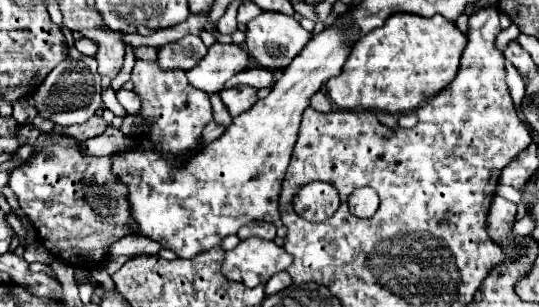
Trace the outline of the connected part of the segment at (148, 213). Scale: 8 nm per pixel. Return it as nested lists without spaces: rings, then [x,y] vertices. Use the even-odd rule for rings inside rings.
[[[340,16],[332,28],[328,28],[328,30],[316,34],[316,36],[308,42],[308,46],[296,56],[296,60],[292,62],[292,66],[288,66],[288,70],[284,70],[282,78],[274,84],[272,92],[270,92],[264,100],[258,100],[248,112],[236,116],[236,118],[234,118],[234,124],[230,124],[230,126],[226,128],[226,132],[224,132],[218,140],[214,140],[212,144],[204,144],[204,140],[202,140],[202,130],[204,130],[204,126],[212,120],[212,106],[210,106],[208,94],[204,94],[204,92],[196,90],[194,86],[190,86],[190,82],[188,82],[184,70],[162,70],[162,68],[158,66],[158,62],[136,60],[136,66],[134,66],[134,70],[132,70],[134,92],[136,92],[136,94],[140,96],[140,100],[142,100],[142,112],[140,112],[140,114],[146,116],[148,120],[152,120],[152,130],[150,130],[146,136],[138,138],[138,144],[142,146],[142,150],[114,154],[112,170],[120,174],[118,178],[120,178],[120,180],[128,186],[128,190],[130,190],[132,218],[138,222],[138,234],[144,234],[144,236],[148,236],[148,238],[152,238],[152,240],[164,244],[166,248],[174,250],[180,258],[192,258],[192,256],[196,256],[196,254],[200,254],[200,252],[204,252],[204,250],[210,250],[210,248],[218,246],[220,240],[222,240],[224,236],[236,234],[240,226],[244,226],[244,224],[248,224],[248,222],[252,222],[252,220],[264,220],[264,222],[278,222],[278,220],[280,220],[278,196],[280,196],[282,180],[284,180],[284,174],[286,174],[286,168],[288,168],[288,162],[290,162],[290,156],[292,156],[292,148],[294,148],[294,144],[296,144],[296,134],[298,134],[298,126],[300,126],[300,120],[302,120],[302,112],[310,106],[310,96],[312,96],[314,92],[318,92],[320,86],[322,86],[328,78],[332,78],[332,76],[336,76],[336,74],[342,72],[342,66],[344,66],[344,62],[346,62],[346,58],[348,58],[348,54],[350,54],[354,42],[358,40],[358,26],[348,24],[348,30],[342,30],[342,28],[340,28],[340,22],[342,22],[342,20],[344,20],[344,16]],[[186,152],[192,152],[192,156],[186,158],[186,156],[184,156]]]

